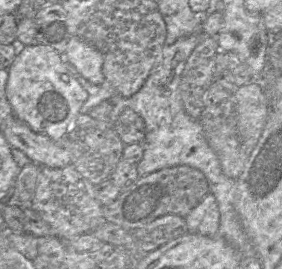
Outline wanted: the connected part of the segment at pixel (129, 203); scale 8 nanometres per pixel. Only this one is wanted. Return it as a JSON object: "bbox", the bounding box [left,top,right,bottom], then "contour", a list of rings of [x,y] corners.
{"bbox":[103,165,208,231],"contour":[[[186,165],[164,168],[139,177],[127,190],[122,190],[116,200],[103,205],[103,217],[108,222],[132,231],[167,214],[186,217],[208,192],[208,181],[200,170]]]}

